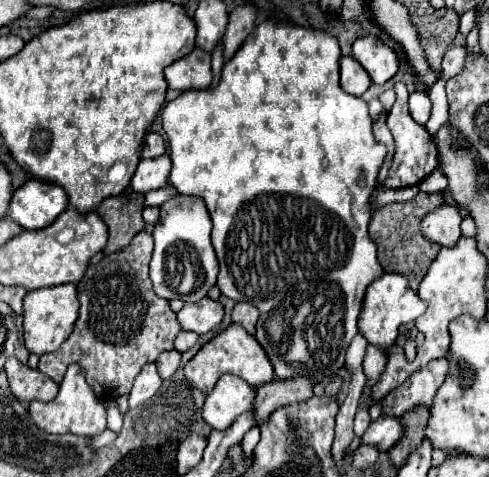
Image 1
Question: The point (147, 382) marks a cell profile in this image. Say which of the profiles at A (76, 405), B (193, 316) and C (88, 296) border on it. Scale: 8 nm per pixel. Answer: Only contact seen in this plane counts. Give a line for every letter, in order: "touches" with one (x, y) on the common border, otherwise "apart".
A: apart
B: apart
C: touches (137, 375)

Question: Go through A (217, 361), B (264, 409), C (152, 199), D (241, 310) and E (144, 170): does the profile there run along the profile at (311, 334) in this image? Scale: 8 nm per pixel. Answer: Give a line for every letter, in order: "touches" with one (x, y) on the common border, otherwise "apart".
A: touches (265, 353)
B: touches (296, 375)
C: touches (173, 187)
D: touches (257, 309)
E: touches (170, 169)

